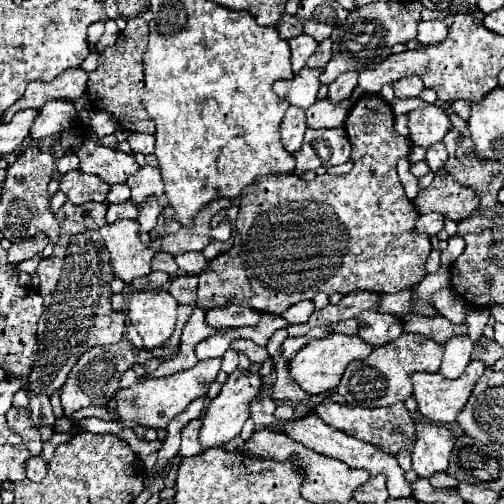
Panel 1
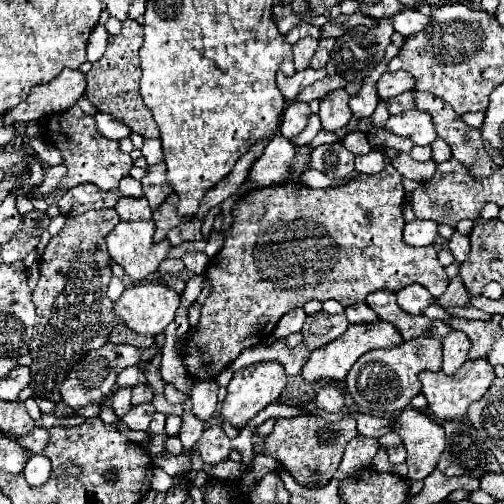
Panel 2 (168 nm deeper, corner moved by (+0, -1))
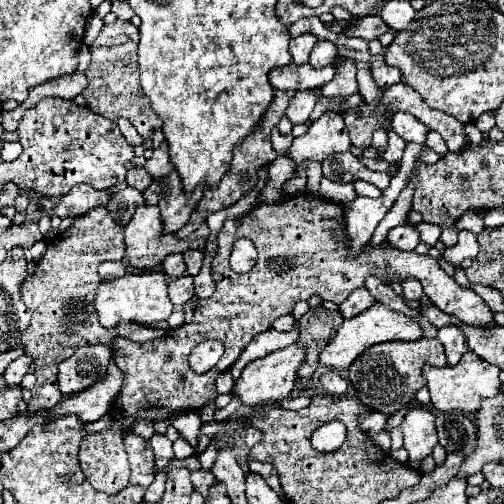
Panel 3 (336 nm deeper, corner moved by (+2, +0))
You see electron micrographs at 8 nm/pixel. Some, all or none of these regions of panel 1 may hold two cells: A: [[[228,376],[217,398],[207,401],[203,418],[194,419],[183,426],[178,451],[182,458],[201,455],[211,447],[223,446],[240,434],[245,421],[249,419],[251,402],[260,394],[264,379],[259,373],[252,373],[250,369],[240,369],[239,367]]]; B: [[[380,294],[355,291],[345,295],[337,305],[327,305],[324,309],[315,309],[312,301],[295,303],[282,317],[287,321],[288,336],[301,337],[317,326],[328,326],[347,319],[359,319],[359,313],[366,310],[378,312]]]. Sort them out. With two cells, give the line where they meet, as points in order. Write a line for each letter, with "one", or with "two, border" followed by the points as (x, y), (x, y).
A: two, border (202, 419), (198, 439), (199, 443), (206, 449)
B: two, border (316, 309), (305, 322), (288, 325)

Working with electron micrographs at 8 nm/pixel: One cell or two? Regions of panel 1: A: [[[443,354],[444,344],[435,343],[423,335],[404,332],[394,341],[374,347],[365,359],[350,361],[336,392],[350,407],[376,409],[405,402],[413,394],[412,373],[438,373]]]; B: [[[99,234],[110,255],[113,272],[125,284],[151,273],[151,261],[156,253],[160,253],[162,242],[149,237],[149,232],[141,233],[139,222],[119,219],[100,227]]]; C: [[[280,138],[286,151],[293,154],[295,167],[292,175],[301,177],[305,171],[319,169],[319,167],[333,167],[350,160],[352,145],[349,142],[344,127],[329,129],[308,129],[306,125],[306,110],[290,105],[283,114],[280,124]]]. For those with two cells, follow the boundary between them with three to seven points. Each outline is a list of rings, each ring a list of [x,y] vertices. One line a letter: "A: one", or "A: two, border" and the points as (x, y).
A: one
B: one
C: two, border (307, 128), (304, 131), (300, 146), (293, 154)

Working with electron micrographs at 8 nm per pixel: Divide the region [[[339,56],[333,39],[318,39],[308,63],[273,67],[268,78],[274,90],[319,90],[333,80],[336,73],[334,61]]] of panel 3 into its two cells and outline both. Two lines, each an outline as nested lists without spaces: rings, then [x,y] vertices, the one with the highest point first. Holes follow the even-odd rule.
[[[318,39],[313,50],[311,50],[308,62],[314,68],[321,68],[326,67],[326,65],[334,64],[334,61],[338,56],[338,49],[335,46],[333,39]]]
[[[310,63],[273,67],[268,78],[274,90],[319,90],[320,87],[333,80],[336,73],[334,64],[314,68]]]

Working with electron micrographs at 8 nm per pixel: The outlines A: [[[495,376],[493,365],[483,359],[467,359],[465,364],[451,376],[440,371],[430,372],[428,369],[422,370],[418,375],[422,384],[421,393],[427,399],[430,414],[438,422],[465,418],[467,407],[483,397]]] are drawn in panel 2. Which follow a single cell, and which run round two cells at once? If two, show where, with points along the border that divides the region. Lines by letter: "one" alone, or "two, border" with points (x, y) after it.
A: one

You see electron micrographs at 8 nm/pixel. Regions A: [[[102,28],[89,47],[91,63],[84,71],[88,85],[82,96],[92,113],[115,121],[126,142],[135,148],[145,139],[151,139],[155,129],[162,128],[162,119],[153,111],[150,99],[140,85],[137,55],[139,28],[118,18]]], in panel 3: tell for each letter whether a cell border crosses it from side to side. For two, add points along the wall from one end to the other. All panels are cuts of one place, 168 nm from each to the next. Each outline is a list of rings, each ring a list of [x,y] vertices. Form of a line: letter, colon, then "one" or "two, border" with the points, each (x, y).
A: two, border (114, 120), (125, 118), (144, 139)

